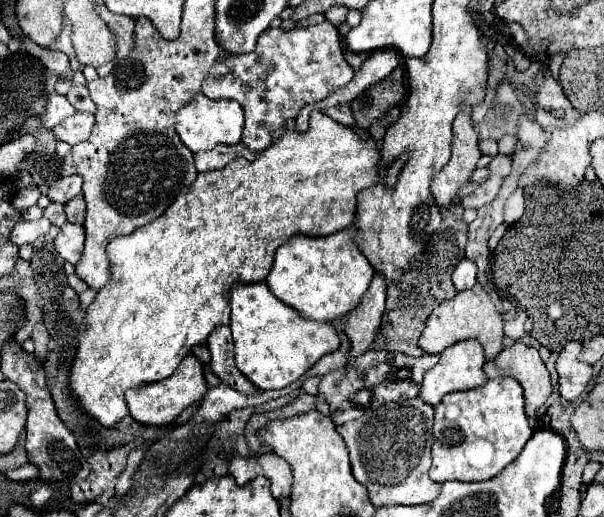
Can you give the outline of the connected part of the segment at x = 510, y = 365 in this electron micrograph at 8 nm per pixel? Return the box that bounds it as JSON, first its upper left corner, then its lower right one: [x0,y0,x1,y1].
[485,342,549,418]

